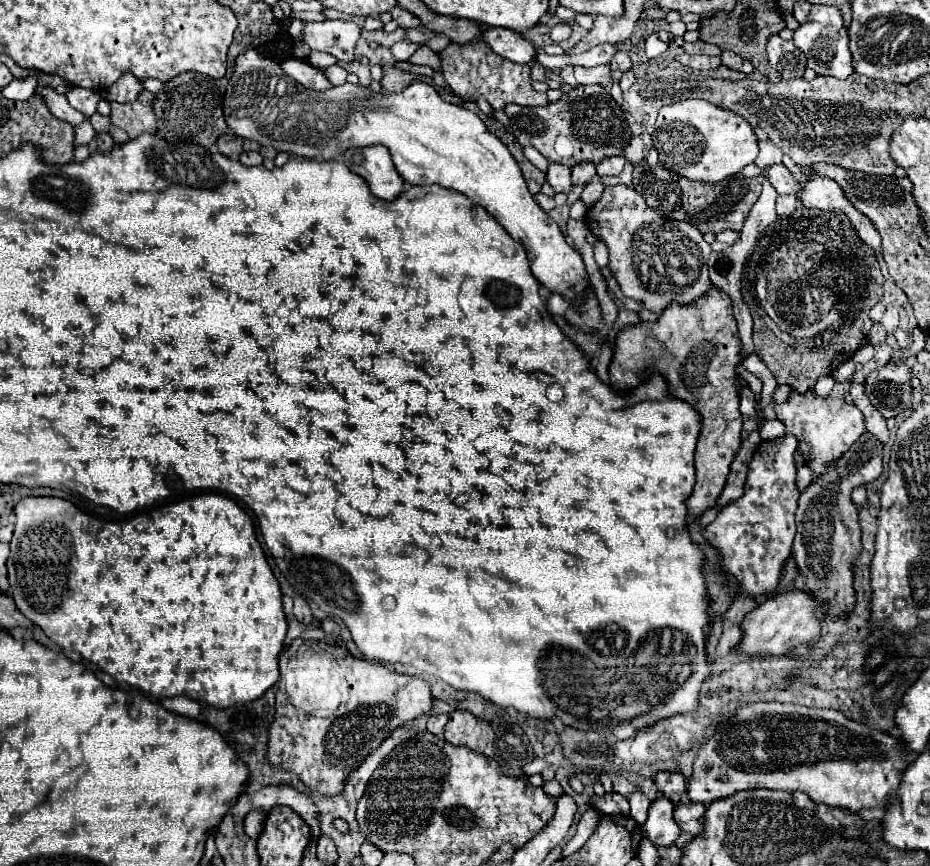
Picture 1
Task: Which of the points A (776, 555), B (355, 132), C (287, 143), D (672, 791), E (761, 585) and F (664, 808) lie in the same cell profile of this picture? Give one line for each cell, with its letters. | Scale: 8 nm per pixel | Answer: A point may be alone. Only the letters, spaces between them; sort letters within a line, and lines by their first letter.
A E
B C
D
F

